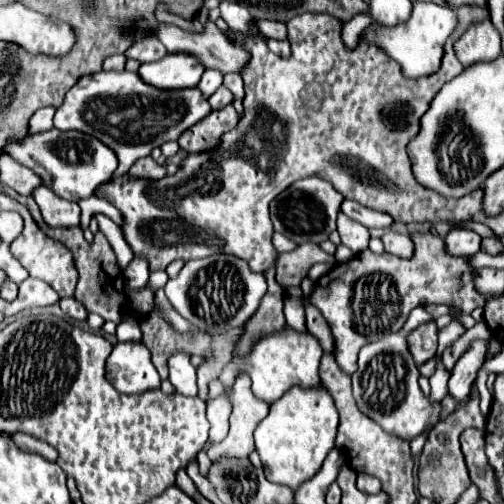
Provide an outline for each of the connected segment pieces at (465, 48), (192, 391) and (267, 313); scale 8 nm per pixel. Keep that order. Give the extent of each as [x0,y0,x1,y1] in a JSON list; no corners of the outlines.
[[454,19,502,67],[170,355,196,397],[236,269,284,353]]

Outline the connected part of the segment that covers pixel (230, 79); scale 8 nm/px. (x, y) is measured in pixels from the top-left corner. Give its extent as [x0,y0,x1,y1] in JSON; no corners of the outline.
[224,73,244,99]

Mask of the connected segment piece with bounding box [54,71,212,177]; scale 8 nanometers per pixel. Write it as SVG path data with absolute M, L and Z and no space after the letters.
M100 71L82 77L66 93L64 103L54 115L54 127L60 131L74 129L88 133L116 151L118 169L114 177L120 177L132 167L136 159L150 155L154 147L160 147L166 141L176 141L180 133L204 119L210 111L208 99L204 99L196 87L164 91L146 85L138 73Z

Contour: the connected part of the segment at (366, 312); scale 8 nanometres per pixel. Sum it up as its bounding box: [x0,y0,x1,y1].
[308,233,486,375]

